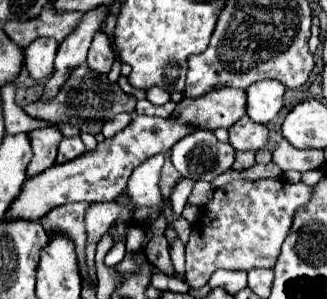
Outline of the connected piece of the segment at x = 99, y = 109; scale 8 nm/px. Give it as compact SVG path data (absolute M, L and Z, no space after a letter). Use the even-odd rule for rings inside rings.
M80 64L72 70L70 78L62 84L60 92L52 100L38 100L24 108L24 112L38 120L48 122L68 122L72 126L78 126L82 132L98 134L104 126L104 120L120 114L120 112L134 112L136 100L120 90L118 84L110 84L108 76L96 76L94 72L88 72L86 64Z

